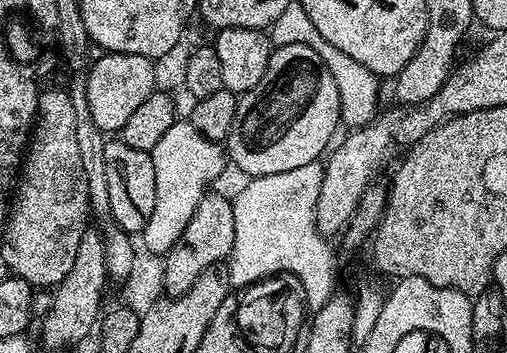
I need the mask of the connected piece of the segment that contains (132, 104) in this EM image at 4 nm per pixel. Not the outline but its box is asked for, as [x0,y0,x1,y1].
[87,53,157,132]

